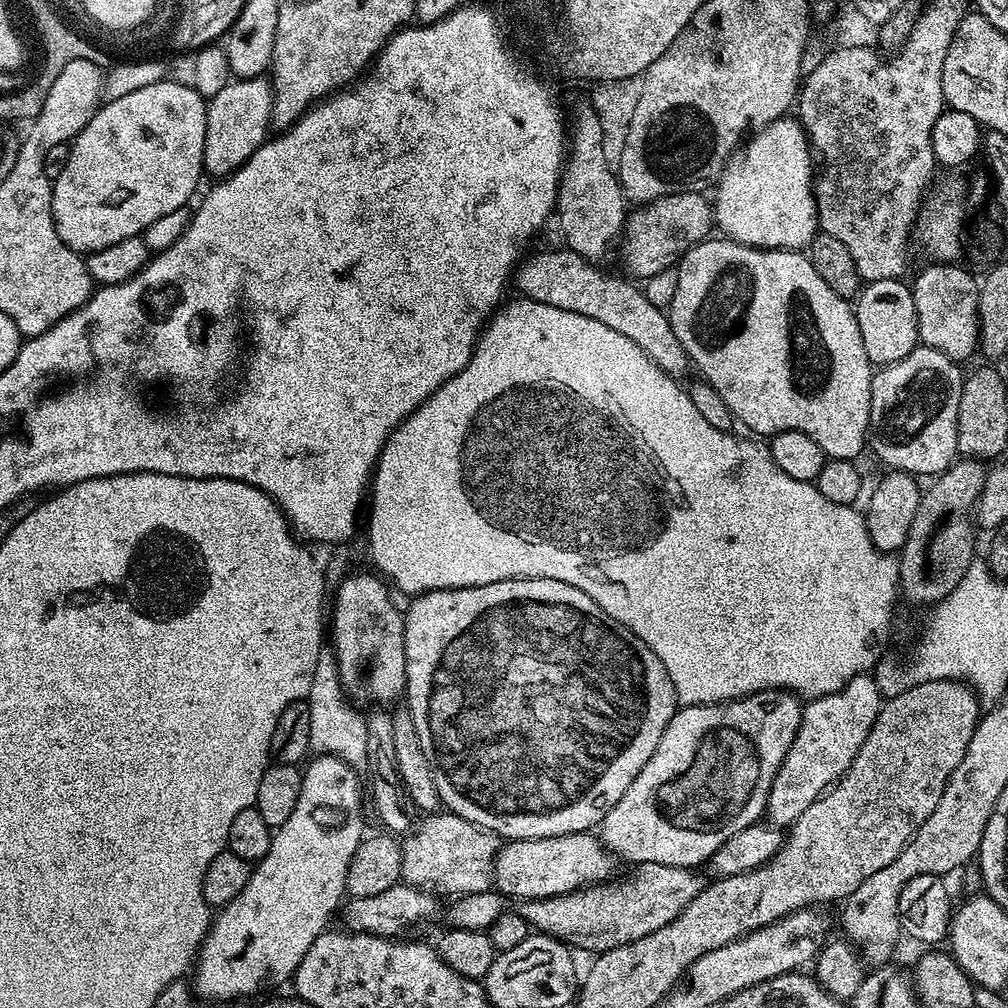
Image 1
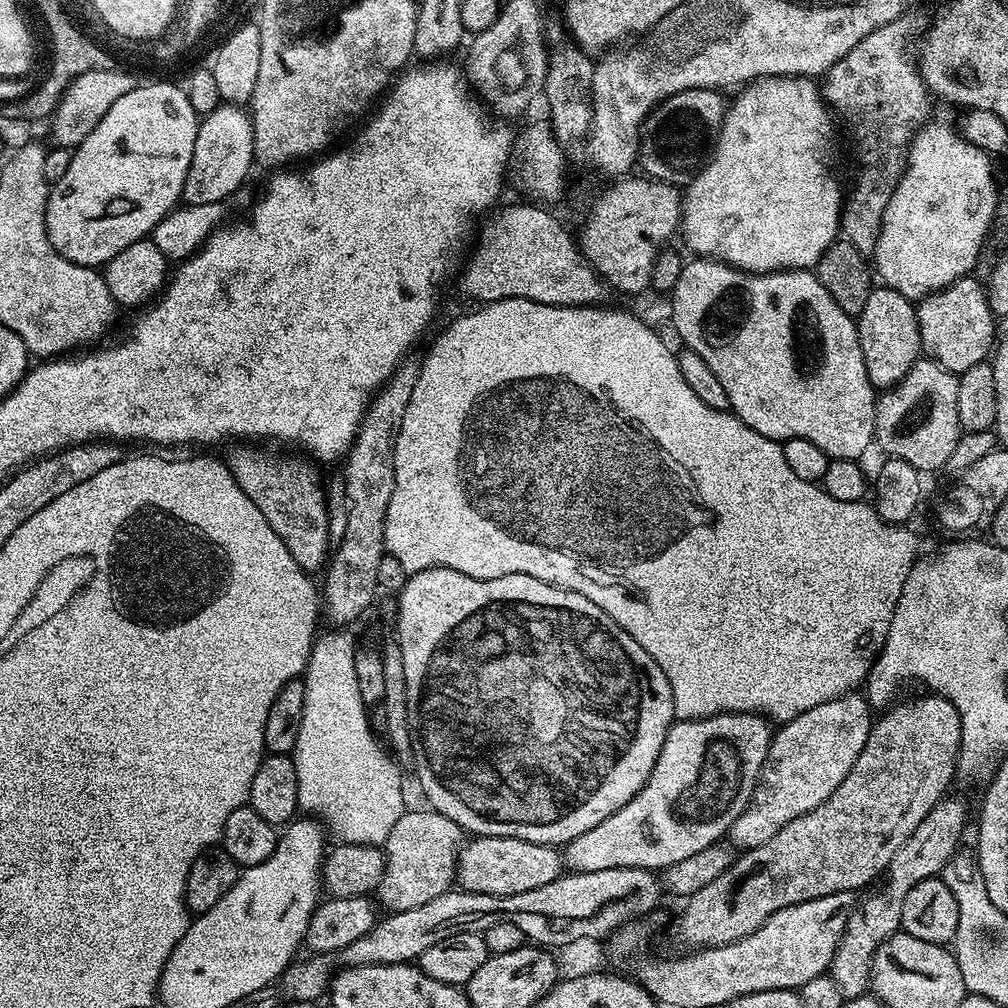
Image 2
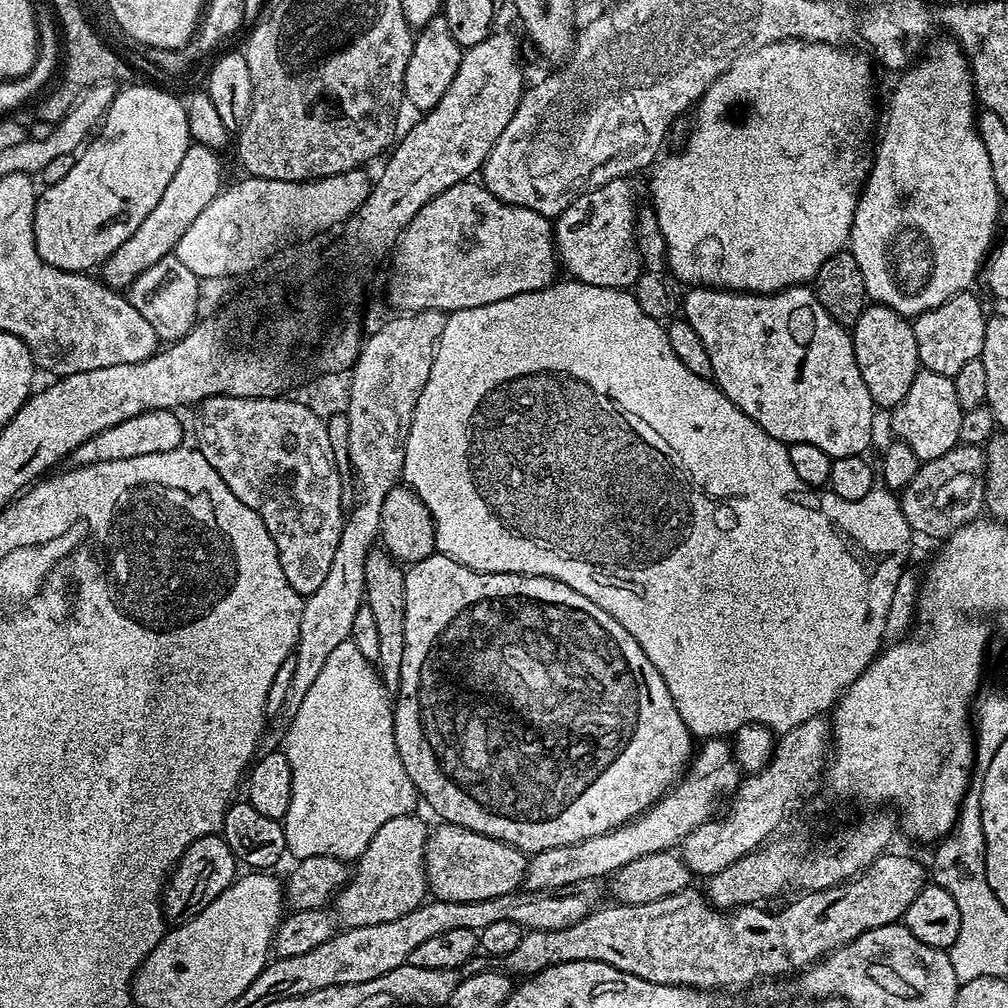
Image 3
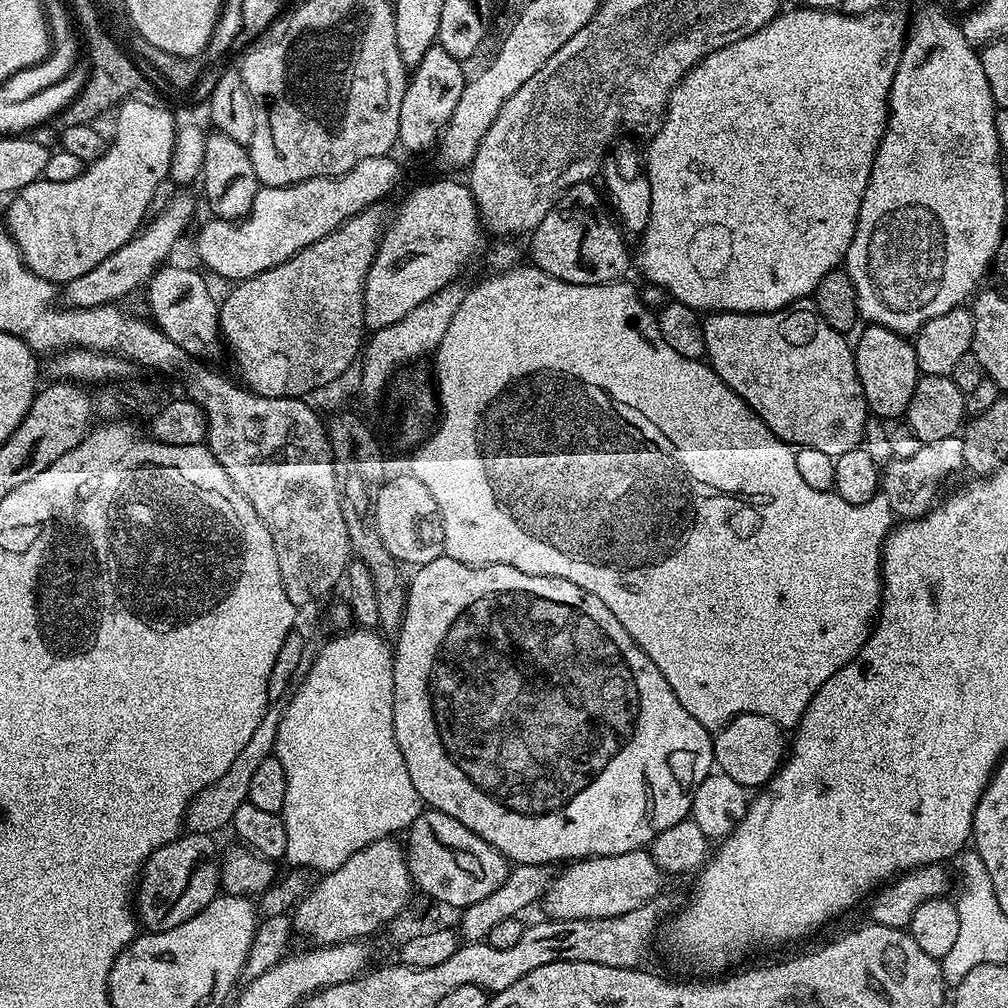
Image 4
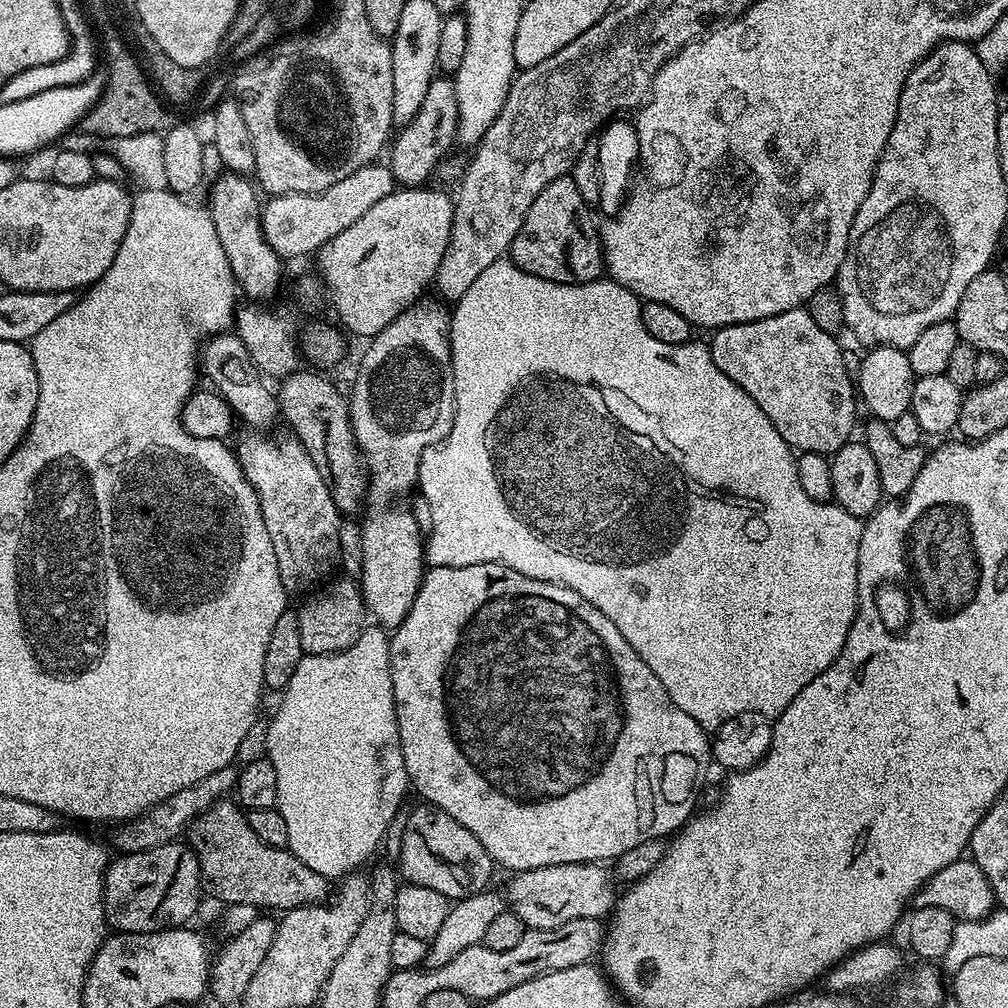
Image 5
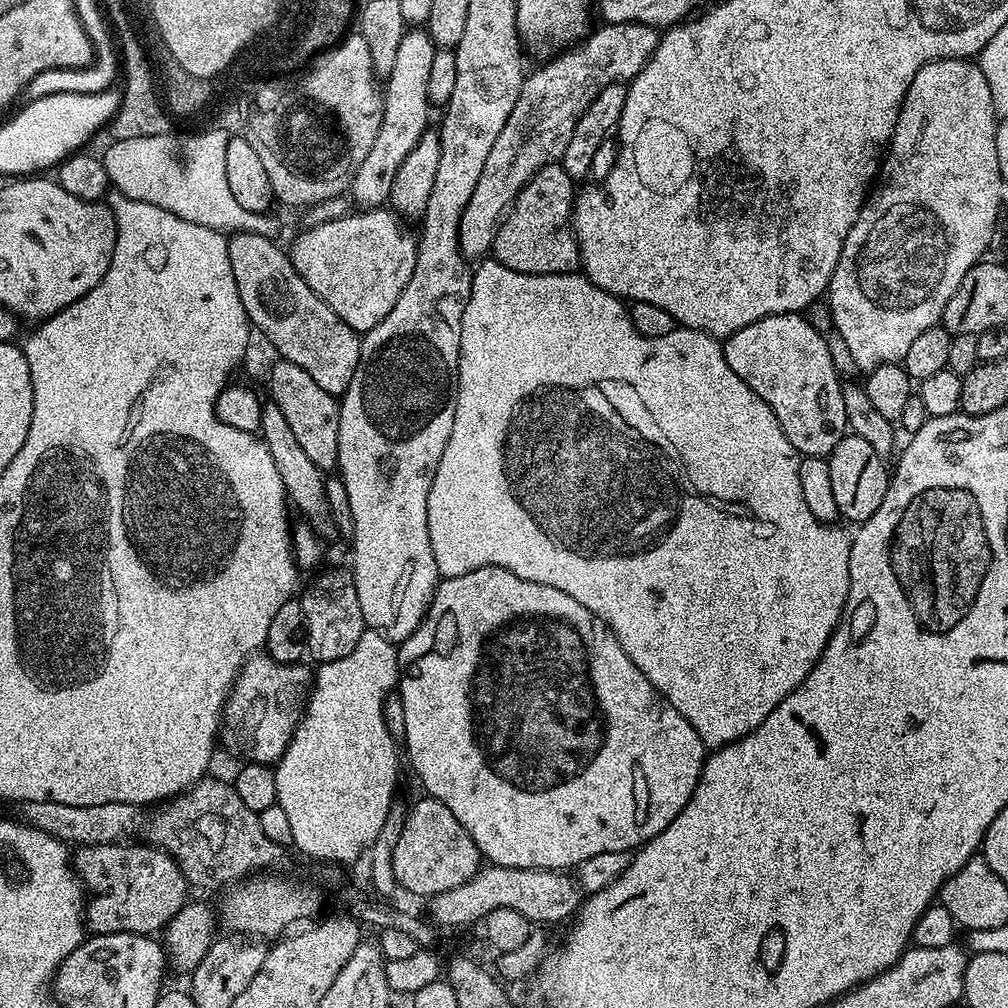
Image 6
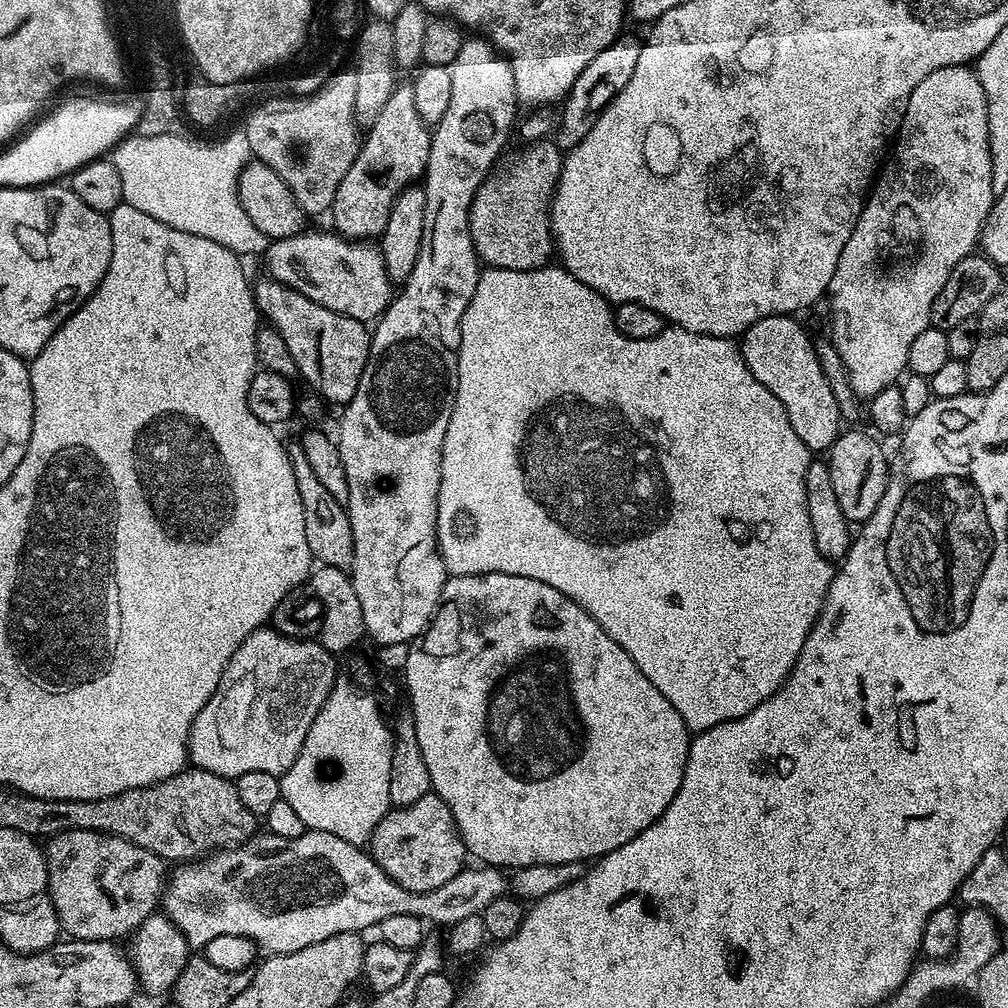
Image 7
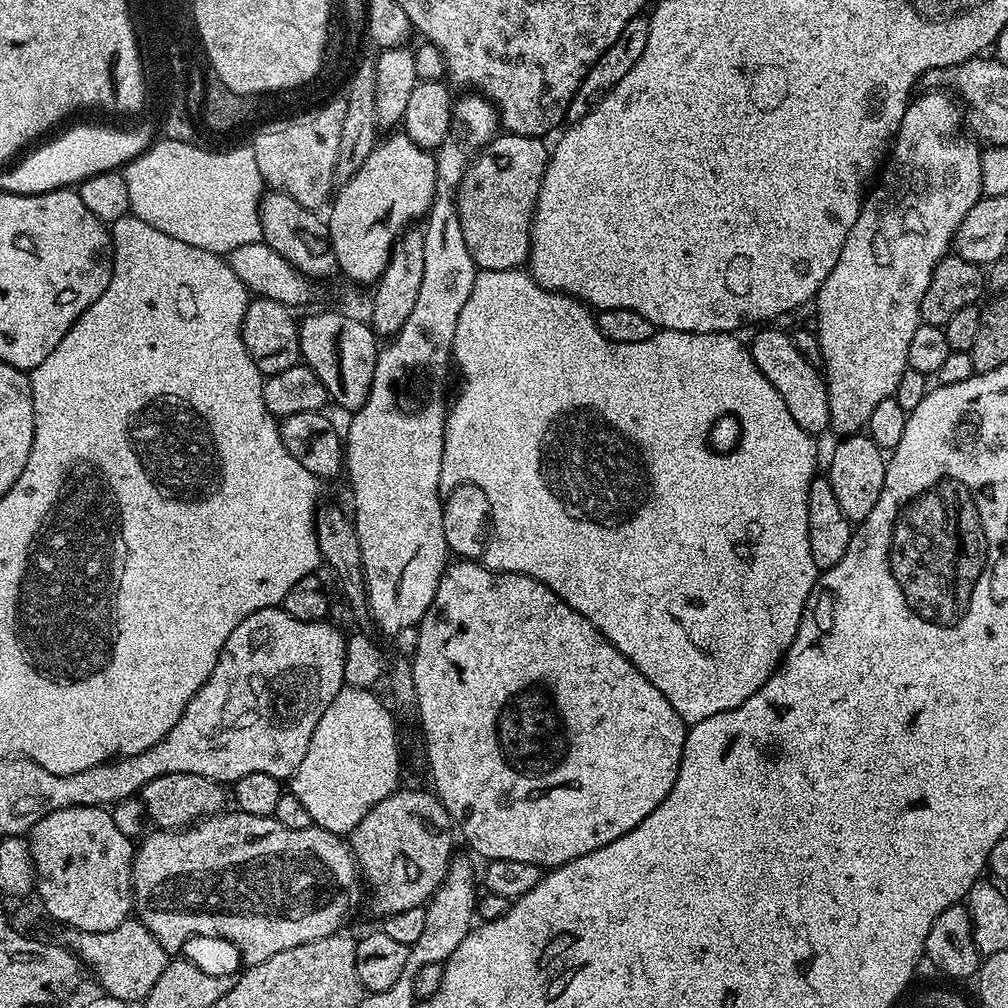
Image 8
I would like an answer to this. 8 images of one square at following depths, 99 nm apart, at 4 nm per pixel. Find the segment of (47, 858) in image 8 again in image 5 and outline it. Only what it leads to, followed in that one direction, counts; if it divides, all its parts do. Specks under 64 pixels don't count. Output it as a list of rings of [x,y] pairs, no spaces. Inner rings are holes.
[[[184,842],[117,855],[104,871],[104,916],[117,933],[161,932],[163,928],[187,925],[191,921],[188,919],[200,908],[200,896],[202,897],[200,863],[196,853]]]

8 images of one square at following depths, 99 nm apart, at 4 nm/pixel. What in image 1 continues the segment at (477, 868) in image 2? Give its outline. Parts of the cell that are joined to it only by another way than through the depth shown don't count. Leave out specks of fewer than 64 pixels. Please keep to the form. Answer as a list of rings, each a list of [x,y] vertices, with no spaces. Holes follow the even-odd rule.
[[[591,831],[533,840],[509,840],[496,855],[494,884],[505,897],[541,900],[605,883],[611,877],[608,875],[612,872],[612,863],[612,853]]]

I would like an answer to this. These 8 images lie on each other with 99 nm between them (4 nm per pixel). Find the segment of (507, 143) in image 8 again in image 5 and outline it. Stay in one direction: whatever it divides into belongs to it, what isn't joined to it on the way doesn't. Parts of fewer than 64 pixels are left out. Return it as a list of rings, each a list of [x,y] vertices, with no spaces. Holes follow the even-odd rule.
[[[571,175],[560,176],[538,198],[522,222],[522,230],[514,238],[510,259],[526,274],[563,284],[585,284],[605,275],[604,245],[600,243],[598,220],[592,217],[594,208],[578,194]]]

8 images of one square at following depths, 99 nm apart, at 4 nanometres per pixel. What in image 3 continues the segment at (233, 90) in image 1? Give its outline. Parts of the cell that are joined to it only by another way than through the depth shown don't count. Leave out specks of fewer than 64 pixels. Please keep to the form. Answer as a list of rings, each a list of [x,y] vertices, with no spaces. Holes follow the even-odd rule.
[[[195,142],[189,143],[186,155],[182,158],[178,170],[174,170],[174,178],[170,178],[170,183],[162,194],[162,199],[150,214],[146,214],[142,226],[110,254],[103,264],[99,265],[98,276],[104,281],[108,288],[117,290],[127,290],[131,288],[134,278],[142,274],[142,270],[150,270],[154,262],[162,262],[162,258],[173,255],[178,241],[182,239],[182,234],[186,234],[186,229],[194,223],[194,218],[198,218],[198,213],[225,187],[224,164],[220,161],[221,153],[214,148],[207,148],[205,144]]]

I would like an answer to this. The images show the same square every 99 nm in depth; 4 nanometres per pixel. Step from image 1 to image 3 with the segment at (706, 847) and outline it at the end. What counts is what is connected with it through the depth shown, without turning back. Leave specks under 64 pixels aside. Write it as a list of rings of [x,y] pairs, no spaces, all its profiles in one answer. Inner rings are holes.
[[[708,738],[701,744],[704,745],[695,749],[684,775],[659,802],[629,824],[570,846],[554,846],[550,850],[531,853],[523,887],[530,892],[554,892],[578,886],[584,880],[599,881],[600,876],[611,877],[617,869],[626,866],[626,862],[634,862],[634,858],[675,849],[686,834],[713,819],[716,800],[722,799],[724,792],[735,793],[742,771],[733,756],[733,745],[727,739]]]

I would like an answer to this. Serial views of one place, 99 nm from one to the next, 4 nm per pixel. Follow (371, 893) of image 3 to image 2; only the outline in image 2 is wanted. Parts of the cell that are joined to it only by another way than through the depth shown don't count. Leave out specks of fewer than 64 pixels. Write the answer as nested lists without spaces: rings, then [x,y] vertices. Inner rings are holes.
[[[405,810],[398,822],[394,822],[382,846],[384,877],[375,895],[380,896],[379,907],[388,912],[414,910],[414,906],[423,906],[425,902],[430,902],[430,898],[438,898],[438,894],[449,891],[456,880],[456,863],[460,860],[466,833],[450,822],[450,818],[431,810],[423,811]]]

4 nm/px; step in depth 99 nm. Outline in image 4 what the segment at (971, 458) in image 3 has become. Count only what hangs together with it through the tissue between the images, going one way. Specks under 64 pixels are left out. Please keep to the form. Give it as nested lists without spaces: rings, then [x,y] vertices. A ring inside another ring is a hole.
[[[962,435],[938,438],[938,442],[921,444],[918,454],[912,455],[911,458],[902,458],[901,460],[892,458],[889,461],[889,464],[885,463],[882,468],[880,492],[888,499],[893,513],[897,517],[904,520],[919,520],[932,511],[941,495],[940,487],[956,471],[961,471],[964,468]]]

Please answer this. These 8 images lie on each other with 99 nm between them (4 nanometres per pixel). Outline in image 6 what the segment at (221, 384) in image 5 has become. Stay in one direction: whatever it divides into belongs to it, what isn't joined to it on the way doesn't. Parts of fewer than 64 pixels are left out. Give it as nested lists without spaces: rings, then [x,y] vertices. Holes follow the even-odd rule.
[[[271,402],[265,403],[260,409],[259,435],[264,445],[270,450],[270,458],[274,458],[274,466],[278,466],[278,478],[282,478],[282,486],[293,509],[298,508],[303,518],[321,537],[333,535],[334,525],[332,511],[324,493],[325,473],[321,472],[310,457],[302,451],[302,446],[294,438],[294,430],[290,430],[290,422],[282,415],[282,410]]]

